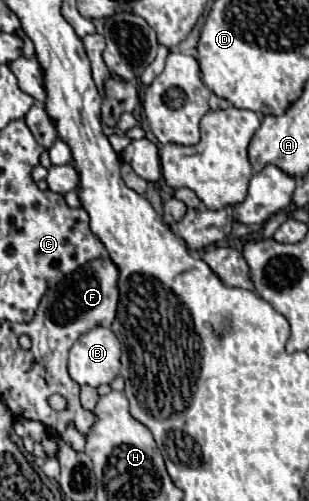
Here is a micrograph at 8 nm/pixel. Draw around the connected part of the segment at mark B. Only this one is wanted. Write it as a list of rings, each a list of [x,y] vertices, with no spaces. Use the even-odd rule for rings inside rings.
[[[107,327],[81,335],[69,351],[69,375],[79,385],[99,387],[111,383],[121,369],[121,343]]]

